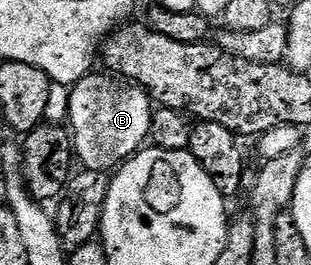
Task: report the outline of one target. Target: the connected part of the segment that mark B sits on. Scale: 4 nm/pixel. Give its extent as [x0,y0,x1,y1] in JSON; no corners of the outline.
[68,72,154,171]

